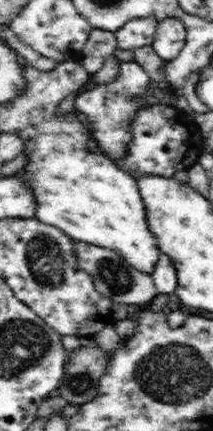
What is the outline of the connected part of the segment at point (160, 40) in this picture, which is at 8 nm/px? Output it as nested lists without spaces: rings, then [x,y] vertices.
[[[175,18],[158,21],[154,41],[151,46],[165,62],[174,59],[186,42],[185,25]]]

